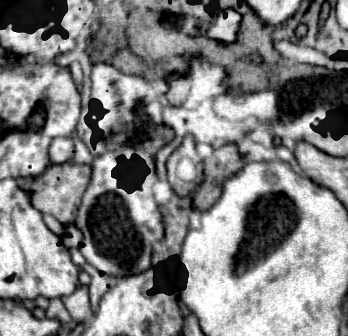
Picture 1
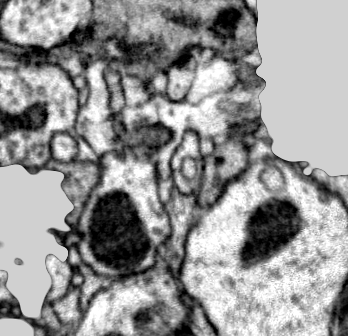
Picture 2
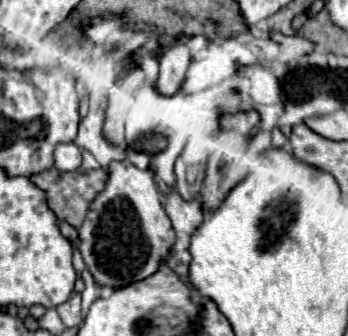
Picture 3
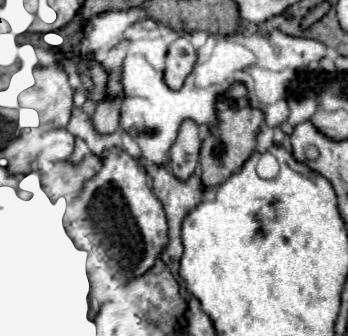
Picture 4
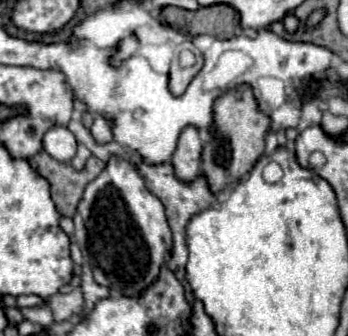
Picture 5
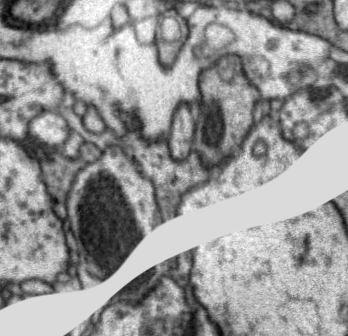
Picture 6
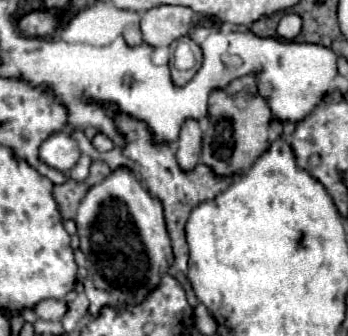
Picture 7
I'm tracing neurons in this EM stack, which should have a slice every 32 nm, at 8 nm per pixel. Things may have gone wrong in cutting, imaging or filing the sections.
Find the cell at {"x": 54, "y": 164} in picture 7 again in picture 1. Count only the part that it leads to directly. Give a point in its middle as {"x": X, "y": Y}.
{"x": 62, "y": 149}

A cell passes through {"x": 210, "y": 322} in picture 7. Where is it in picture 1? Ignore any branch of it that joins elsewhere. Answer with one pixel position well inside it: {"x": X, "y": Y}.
{"x": 193, "y": 332}

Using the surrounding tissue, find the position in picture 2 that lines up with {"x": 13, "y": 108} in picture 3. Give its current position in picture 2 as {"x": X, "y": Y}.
{"x": 7, "y": 101}

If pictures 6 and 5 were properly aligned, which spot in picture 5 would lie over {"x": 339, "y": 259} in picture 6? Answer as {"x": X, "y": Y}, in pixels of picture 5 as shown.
{"x": 330, "y": 244}

